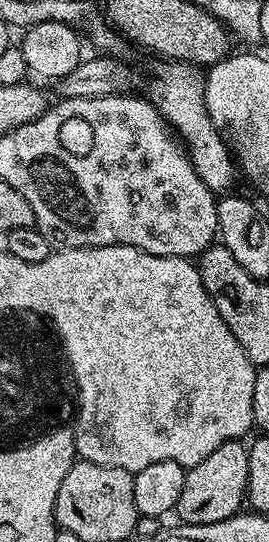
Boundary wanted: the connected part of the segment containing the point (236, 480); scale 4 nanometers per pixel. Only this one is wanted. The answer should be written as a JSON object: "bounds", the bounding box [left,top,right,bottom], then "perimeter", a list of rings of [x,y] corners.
{"bounds":[175,440,248,526],"perimeter":[[[237,440],[227,442],[218,448],[214,448],[214,452],[210,452],[210,456],[206,456],[206,460],[202,460],[202,464],[194,464],[187,467],[186,484],[182,484],[182,496],[178,496],[178,504],[176,505],[175,517],[180,517],[179,521],[186,526],[201,526],[202,524],[218,524],[222,520],[232,518],[234,515],[241,513],[242,507],[246,502],[248,492],[248,448],[243,441]]]}

